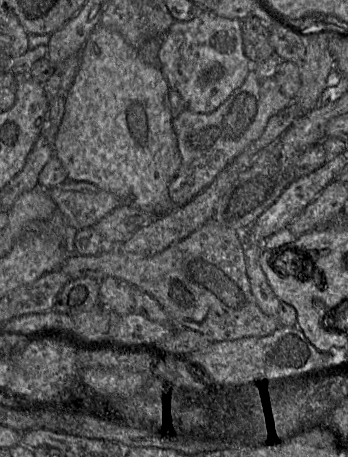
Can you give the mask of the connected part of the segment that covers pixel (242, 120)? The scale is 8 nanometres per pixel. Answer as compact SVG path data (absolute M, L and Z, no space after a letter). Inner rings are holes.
M252 65L243 84L217 109L210 113L195 113L185 108L177 117L173 118L173 130L181 155L179 170L169 184L169 195L173 204L175 206L185 205L204 190L248 145L261 136L270 117L286 108L291 102L292 99L280 90L274 77L258 76Z

